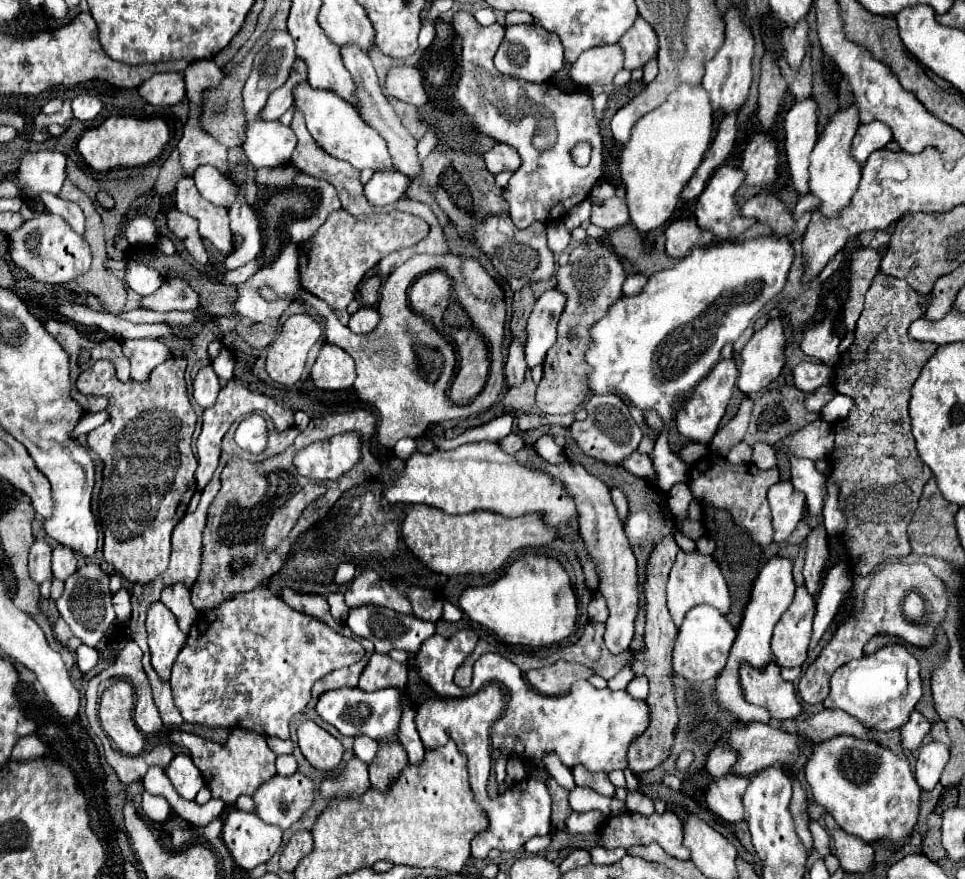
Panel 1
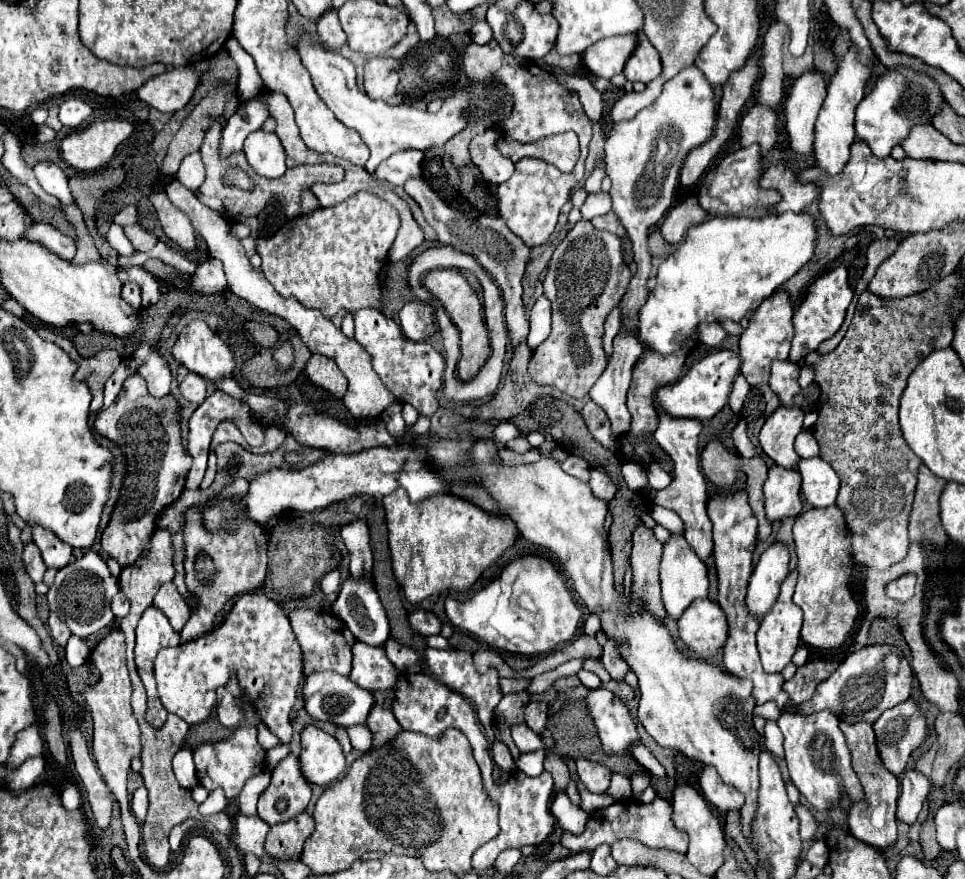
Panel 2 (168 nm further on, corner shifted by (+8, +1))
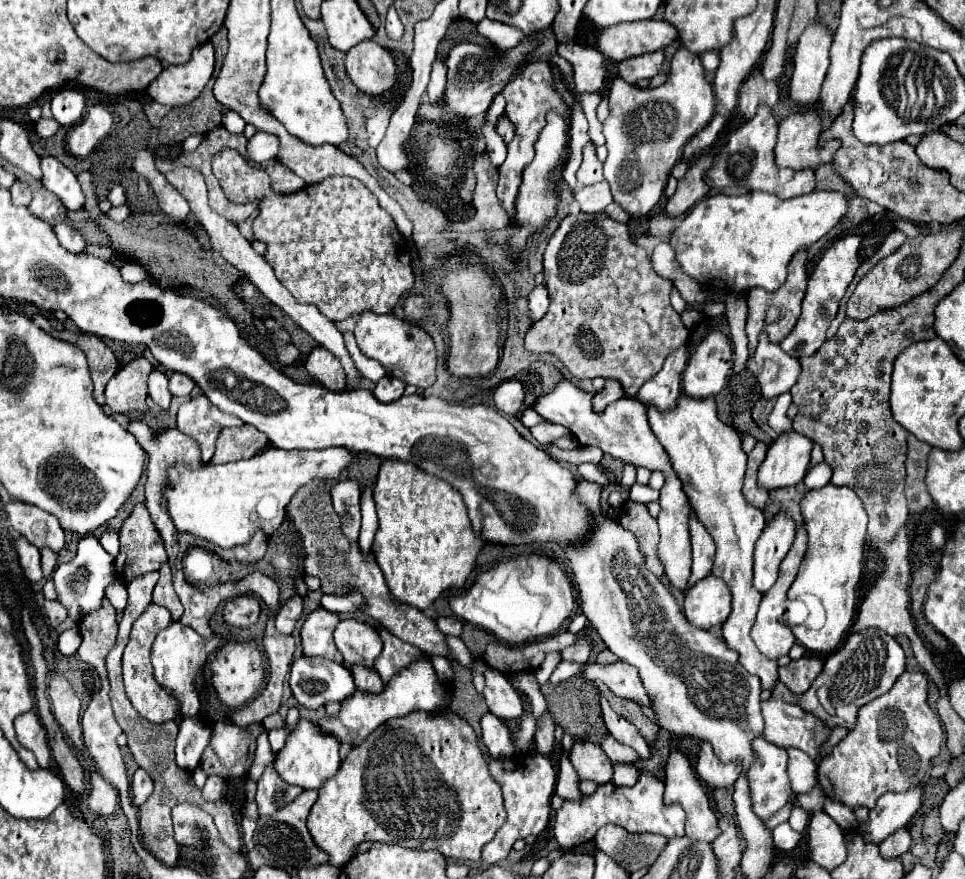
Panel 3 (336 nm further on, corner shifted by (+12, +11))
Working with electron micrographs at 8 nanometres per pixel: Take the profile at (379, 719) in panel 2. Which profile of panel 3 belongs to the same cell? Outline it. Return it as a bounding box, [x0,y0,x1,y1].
[352,668,384,694]

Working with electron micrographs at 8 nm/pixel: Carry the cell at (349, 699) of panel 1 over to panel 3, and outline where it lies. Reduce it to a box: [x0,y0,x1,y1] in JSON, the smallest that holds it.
[288,656,356,710]

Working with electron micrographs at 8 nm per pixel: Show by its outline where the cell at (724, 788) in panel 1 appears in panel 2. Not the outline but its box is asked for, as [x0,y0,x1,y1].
[700,766,744,812]

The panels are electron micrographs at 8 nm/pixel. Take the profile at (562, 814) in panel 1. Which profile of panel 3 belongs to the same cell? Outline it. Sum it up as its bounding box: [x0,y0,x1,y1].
[536,712,554,756]

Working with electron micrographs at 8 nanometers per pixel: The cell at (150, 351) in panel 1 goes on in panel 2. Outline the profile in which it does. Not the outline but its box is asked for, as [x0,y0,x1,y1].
[134,344,172,398]

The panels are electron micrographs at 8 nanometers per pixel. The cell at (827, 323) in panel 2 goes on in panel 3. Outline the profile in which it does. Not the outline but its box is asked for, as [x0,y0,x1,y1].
[780,236,860,358]

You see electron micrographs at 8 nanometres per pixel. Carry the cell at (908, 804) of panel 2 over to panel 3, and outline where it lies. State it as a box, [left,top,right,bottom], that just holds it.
[862,784,922,844]

